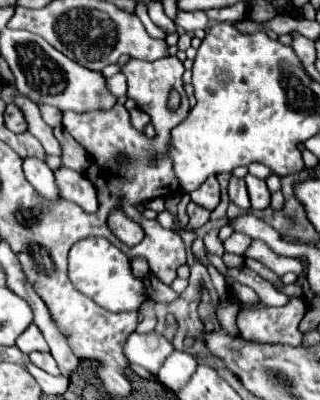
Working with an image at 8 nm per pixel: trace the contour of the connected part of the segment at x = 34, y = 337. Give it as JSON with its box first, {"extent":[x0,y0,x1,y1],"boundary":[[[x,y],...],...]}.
{"extent":[17,324,49,354],"boundary":[[[31,324],[31,326],[17,338],[17,346],[19,346],[19,350],[25,352],[25,354],[31,354],[31,352],[35,352],[35,350],[39,350],[39,352],[49,352],[49,346],[47,346],[45,338],[43,338],[41,330],[35,328],[35,324]]]}

